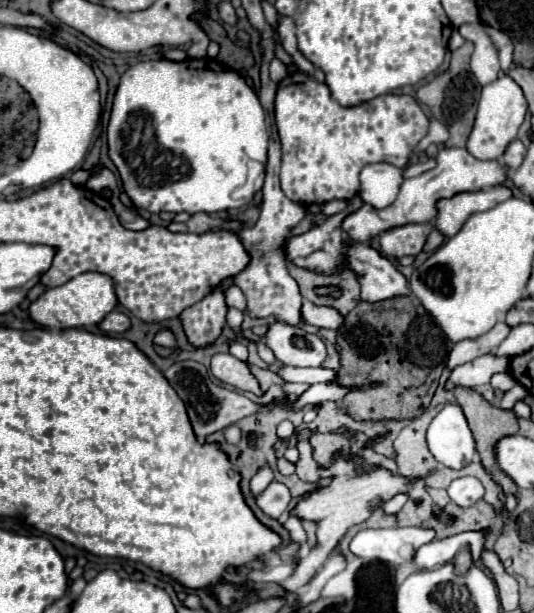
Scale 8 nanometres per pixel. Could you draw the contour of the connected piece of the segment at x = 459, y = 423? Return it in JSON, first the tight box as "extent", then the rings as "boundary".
{"extent":[427,404,475,470],"boundary":[[[447,404],[427,430],[427,444],[435,460],[451,470],[461,470],[475,456],[475,440],[463,410]]]}

